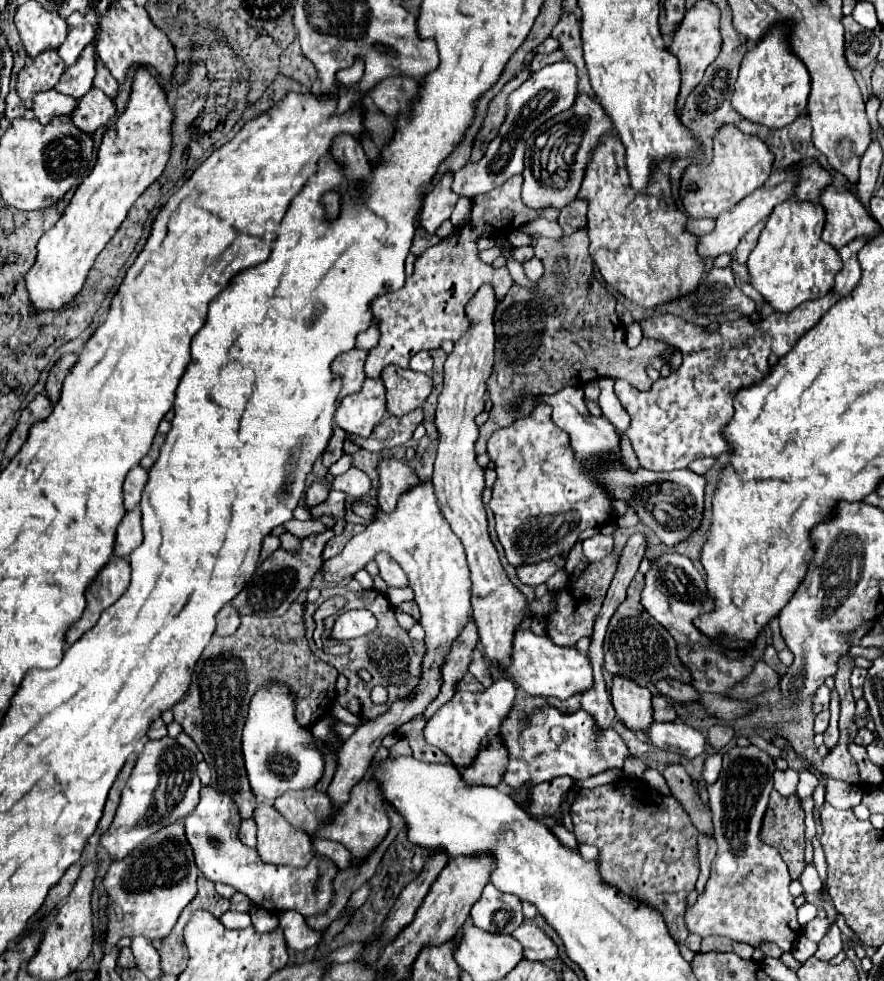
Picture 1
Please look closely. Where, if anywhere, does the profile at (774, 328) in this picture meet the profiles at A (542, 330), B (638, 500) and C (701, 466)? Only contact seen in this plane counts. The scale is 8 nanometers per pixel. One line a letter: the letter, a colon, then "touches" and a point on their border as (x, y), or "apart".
A: touches (632, 385)
B: touches (660, 471)
C: touches (700, 457)

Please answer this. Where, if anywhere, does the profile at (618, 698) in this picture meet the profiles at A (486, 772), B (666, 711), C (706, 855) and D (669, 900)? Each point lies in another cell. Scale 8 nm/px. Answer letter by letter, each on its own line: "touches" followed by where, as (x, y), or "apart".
A: apart
B: touches (651, 707)
C: apart
D: apart

